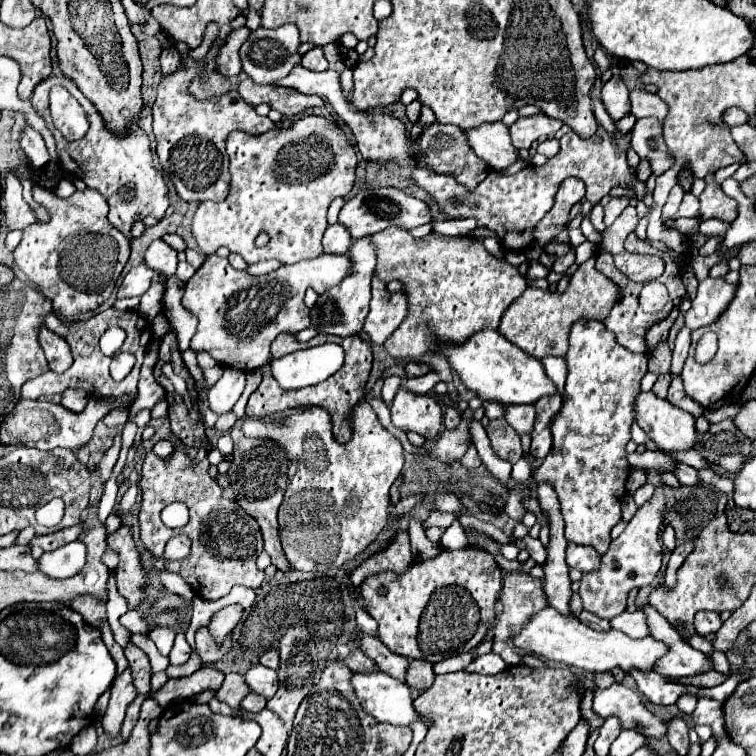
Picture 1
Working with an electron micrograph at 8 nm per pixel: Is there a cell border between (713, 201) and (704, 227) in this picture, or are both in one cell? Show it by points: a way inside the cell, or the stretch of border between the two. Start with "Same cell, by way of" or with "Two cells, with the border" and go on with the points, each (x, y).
Two cells, with the border (701, 221), (717, 219), (722, 220), (723, 222), (732, 223)

